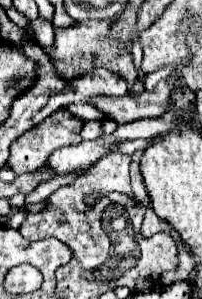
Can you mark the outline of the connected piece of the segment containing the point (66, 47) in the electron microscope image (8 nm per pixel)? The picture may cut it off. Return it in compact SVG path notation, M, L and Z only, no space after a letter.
M82 21L72 29L56 29L56 45L46 53L52 57L58 73L62 73L62 77L66 79L74 79L82 73L88 73L92 69L92 57L94 57L96 65L118 71L128 81L128 85L136 83L136 69L132 63L132 53L126 51L126 47L118 43L110 43L106 39L108 27L110 27L110 21Z

